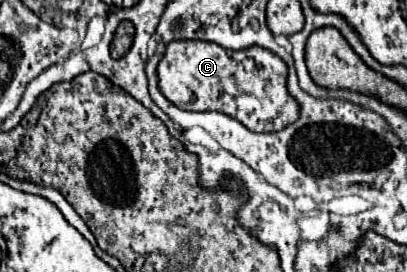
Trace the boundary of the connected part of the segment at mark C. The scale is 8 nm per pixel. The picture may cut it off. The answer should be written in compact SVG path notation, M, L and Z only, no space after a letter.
M171 41L157 67L157 75L159 75L159 89L179 109L219 111L237 119L255 133L279 131L299 119L299 103L287 91L287 65L275 53L263 47L231 51L209 41Z

